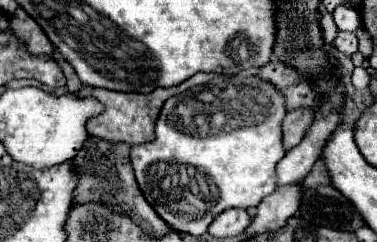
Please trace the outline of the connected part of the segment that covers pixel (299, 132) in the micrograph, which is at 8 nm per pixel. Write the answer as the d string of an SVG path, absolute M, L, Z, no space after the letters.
M301 108L301 110L291 110L285 120L283 120L283 148L289 152L293 146L301 142L305 136L309 124L313 122L313 110L311 108Z

